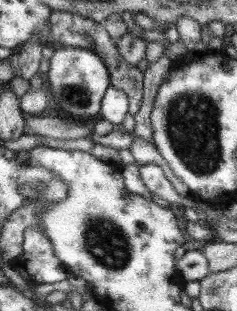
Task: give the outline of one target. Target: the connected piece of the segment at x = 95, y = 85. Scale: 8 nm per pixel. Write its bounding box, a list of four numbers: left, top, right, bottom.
[47,46,111,119]

